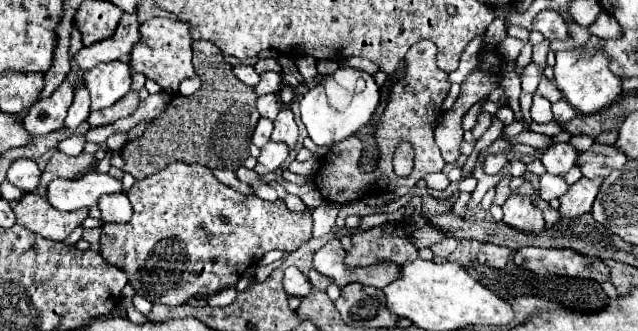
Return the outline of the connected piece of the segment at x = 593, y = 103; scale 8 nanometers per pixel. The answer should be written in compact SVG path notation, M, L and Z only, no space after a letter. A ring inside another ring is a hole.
M591 36L589 42L581 48L557 52L557 64L553 68L555 84L563 92L563 98L577 112L581 110L581 114L595 114L595 112L607 108L621 94L621 78L613 76L613 72L609 70L609 58L601 50L593 54L595 48L599 48L599 38ZM581 50L585 50L585 56L579 56Z

